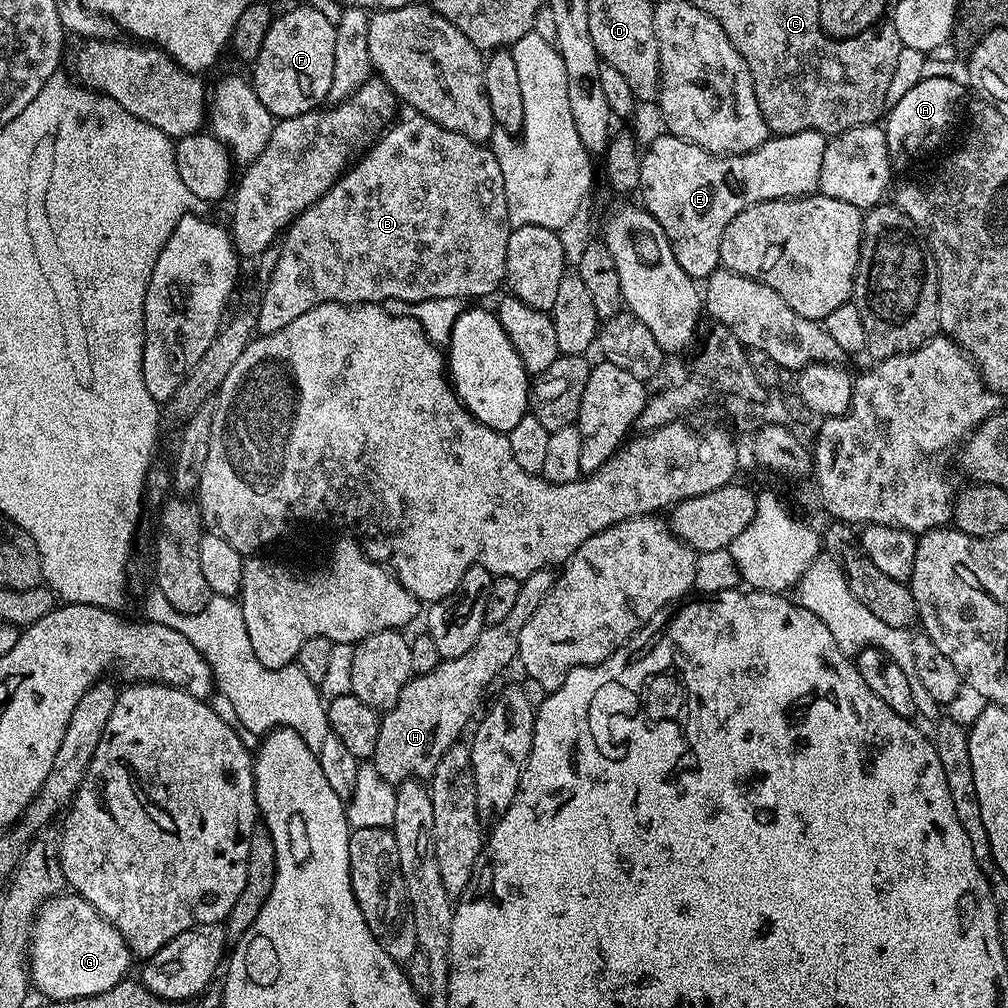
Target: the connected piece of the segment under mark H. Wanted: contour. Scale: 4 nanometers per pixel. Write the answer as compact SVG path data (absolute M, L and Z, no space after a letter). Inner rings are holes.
M551 567L538 570L520 581L518 598L511 607L510 614L496 625L486 626L478 634L474 646L458 658L441 660L434 670L421 676L413 675L406 682L398 702L383 713L378 730L378 746L374 750L371 763L382 774L382 778L393 786L406 780L427 781L434 774L442 754L451 744L457 743L472 715L477 715L476 707L484 696L484 691L492 684L492 679L517 659L520 647L518 638L522 626L530 622L530 614L546 602L546 594L556 585L557 573Z

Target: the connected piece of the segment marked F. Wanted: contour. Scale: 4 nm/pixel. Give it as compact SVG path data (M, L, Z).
M292 8L273 19L270 30L266 30L266 38L262 41L262 48L258 50L258 58L251 65L252 76L250 83L252 89L258 94L262 106L273 118L285 120L294 118L298 114L315 112L328 100L330 82L334 78L334 38L336 26L326 14L320 13L316 8Z

